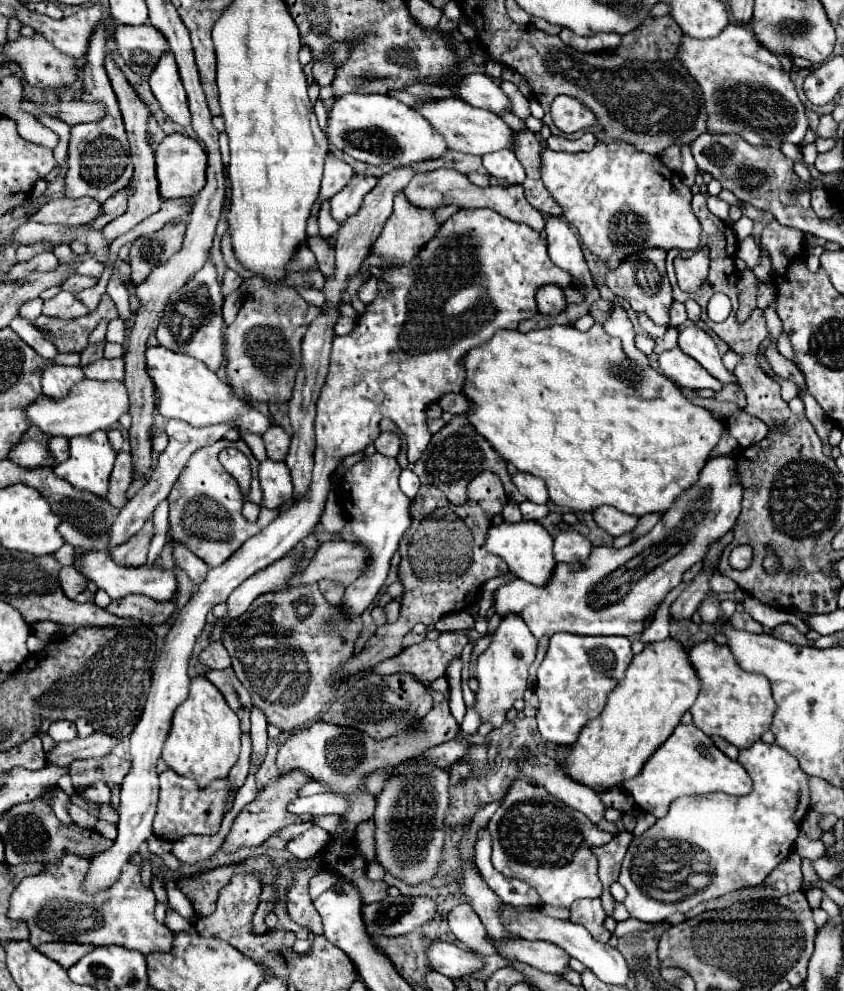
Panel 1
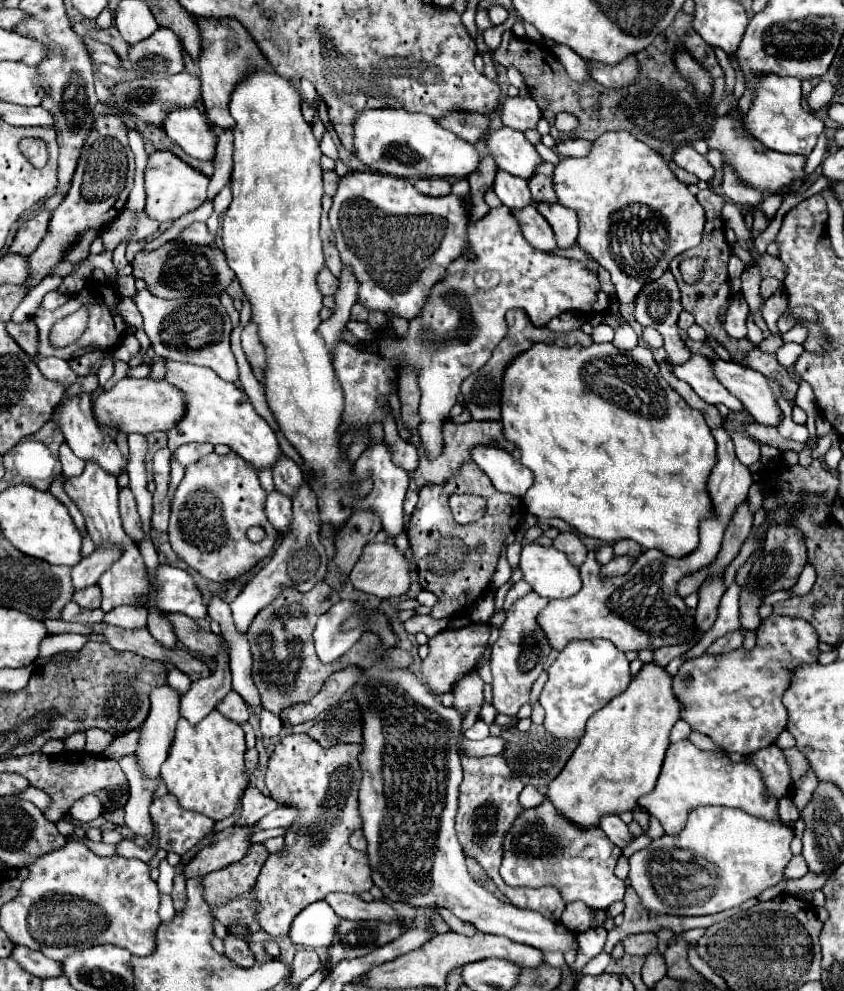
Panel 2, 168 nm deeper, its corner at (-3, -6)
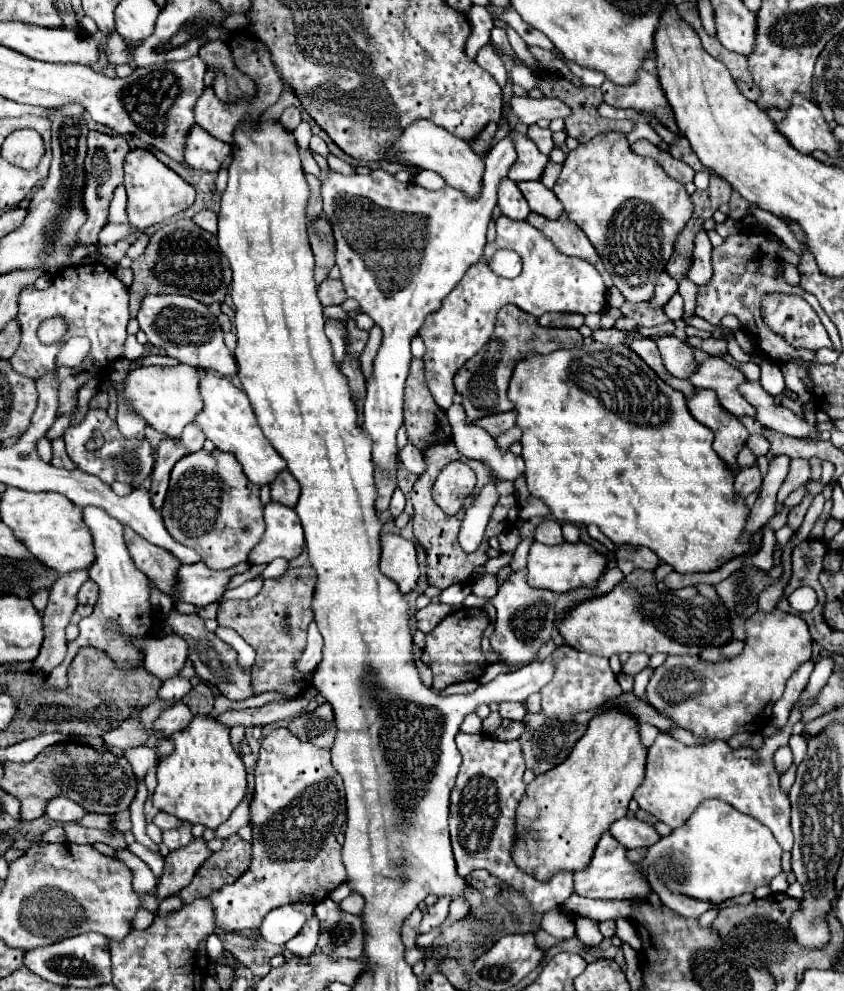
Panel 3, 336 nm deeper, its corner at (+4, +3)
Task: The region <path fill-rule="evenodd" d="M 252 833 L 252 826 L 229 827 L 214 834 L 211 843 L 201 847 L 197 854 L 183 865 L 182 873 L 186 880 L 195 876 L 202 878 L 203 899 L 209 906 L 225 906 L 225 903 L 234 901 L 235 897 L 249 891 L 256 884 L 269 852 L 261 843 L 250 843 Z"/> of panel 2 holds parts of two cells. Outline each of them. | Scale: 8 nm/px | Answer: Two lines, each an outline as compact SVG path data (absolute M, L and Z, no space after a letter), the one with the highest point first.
M232 826L214 834L209 845L201 847L192 859L183 865L185 879L199 878L232 865L249 850L252 826Z
M261 843L249 846L243 858L202 877L203 899L209 906L225 906L256 884L269 852Z

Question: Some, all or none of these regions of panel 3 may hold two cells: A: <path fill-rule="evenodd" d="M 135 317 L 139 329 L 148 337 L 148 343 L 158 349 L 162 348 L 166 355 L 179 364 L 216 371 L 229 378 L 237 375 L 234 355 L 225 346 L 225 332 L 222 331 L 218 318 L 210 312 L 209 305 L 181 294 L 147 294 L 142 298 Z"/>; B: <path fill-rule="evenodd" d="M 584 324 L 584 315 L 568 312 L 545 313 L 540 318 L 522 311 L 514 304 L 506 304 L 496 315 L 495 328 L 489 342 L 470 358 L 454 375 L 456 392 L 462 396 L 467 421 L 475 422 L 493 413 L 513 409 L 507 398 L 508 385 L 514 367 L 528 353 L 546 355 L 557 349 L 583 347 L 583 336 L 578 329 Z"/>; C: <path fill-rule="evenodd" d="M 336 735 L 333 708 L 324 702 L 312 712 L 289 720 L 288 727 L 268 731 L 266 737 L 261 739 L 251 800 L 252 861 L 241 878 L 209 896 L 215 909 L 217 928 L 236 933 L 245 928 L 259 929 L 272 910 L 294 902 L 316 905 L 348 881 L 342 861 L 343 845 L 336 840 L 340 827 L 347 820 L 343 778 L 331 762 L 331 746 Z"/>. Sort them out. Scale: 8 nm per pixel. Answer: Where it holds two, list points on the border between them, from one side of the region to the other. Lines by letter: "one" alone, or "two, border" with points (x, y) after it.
A: one
B: two, border (537, 318), (541, 325), (575, 327), (577, 329)
C: two, border (286, 727), (300, 739), (314, 743), (319, 747), (330, 748)

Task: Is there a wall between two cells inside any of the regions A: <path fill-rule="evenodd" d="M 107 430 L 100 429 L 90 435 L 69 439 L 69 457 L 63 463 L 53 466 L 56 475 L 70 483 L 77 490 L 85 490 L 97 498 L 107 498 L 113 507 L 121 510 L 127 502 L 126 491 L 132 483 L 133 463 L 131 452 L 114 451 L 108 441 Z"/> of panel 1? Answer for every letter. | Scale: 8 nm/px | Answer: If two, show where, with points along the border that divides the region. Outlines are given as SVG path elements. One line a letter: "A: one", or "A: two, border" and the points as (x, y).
A: two, border (118, 453), (108, 478), (107, 497)

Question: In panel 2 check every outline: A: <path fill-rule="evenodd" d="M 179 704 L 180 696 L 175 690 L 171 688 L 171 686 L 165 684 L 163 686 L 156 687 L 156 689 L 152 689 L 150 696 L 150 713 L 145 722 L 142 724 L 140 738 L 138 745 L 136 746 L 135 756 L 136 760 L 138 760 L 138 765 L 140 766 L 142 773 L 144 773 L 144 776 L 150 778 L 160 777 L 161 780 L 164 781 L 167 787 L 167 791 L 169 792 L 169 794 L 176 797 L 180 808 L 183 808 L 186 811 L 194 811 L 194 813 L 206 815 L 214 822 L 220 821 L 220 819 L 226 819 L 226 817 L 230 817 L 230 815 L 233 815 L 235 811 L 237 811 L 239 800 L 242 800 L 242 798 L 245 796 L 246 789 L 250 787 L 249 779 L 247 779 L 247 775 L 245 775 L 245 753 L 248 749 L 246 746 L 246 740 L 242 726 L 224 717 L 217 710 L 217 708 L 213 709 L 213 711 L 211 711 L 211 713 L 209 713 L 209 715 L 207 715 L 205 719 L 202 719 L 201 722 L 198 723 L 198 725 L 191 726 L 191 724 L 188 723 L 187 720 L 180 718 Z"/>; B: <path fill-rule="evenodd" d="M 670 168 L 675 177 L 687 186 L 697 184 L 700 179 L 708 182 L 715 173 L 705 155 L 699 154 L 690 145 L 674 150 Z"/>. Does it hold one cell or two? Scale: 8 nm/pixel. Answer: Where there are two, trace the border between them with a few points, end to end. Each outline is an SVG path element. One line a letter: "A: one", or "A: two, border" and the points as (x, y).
A: two, border (179, 717), (175, 723), (174, 735), (168, 748), (167, 756), (160, 765), (160, 776)
B: two, border (672, 162), (691, 172), (699, 179)

